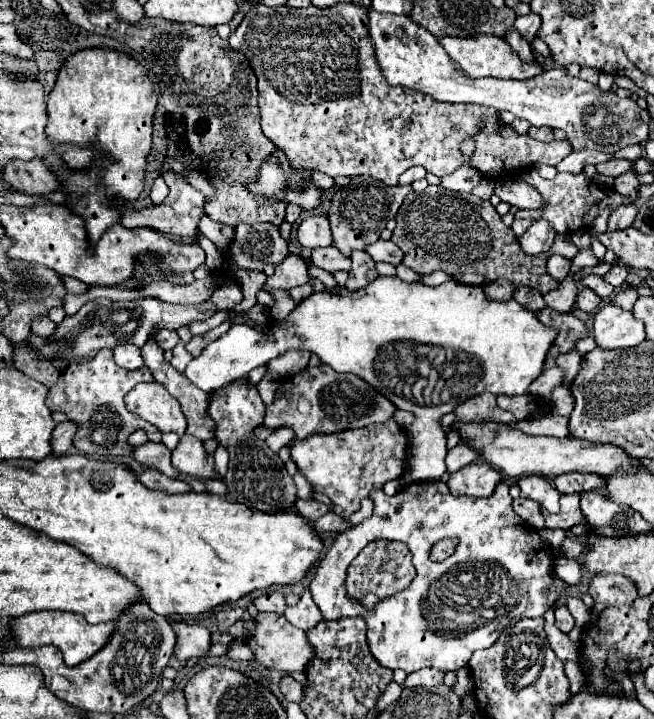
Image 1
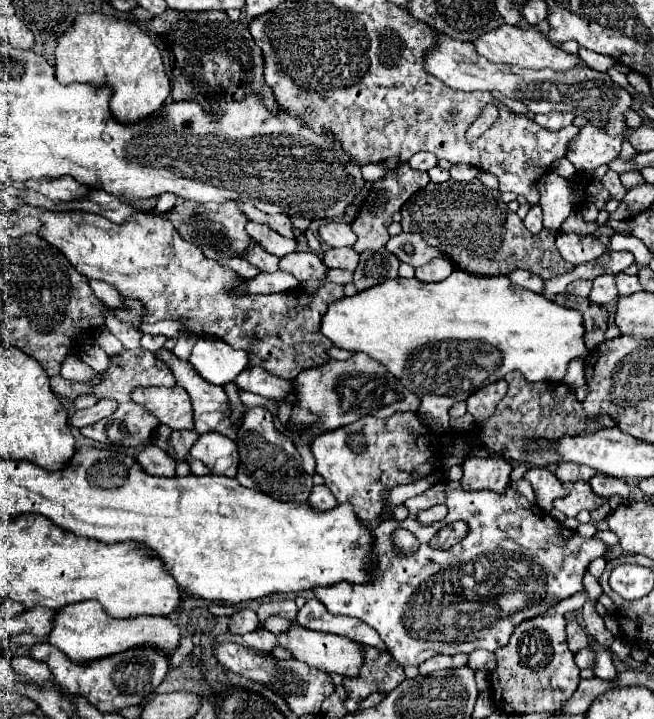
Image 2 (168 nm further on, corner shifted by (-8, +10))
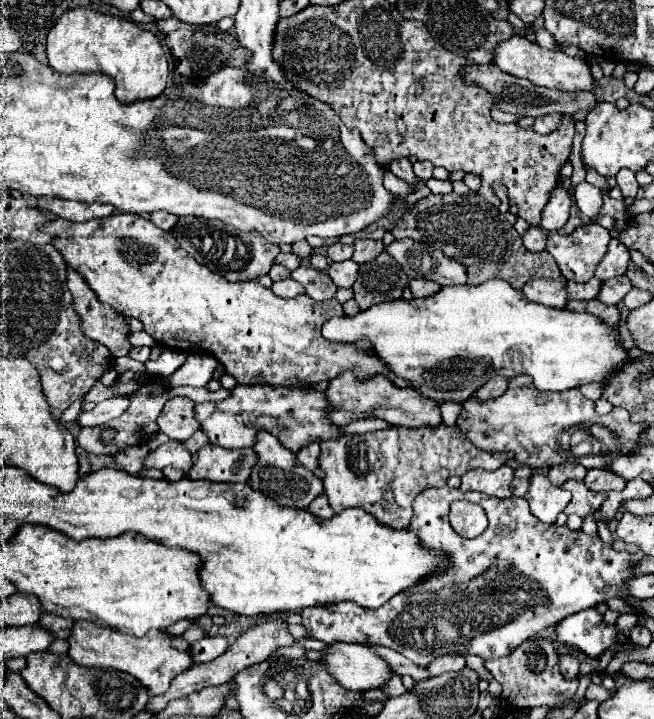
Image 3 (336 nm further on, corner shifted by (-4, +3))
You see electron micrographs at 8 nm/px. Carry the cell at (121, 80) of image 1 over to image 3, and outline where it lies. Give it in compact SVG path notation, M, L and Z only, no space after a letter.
M66 10L46 38L48 64L64 74L108 74L116 82L116 98L124 104L156 98L168 82L168 62L158 38L138 24L96 10Z

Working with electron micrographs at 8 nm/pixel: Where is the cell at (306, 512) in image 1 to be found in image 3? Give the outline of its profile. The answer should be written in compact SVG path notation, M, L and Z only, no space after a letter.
M322 494L322 496L318 496L310 506L308 506L308 510L314 514L314 516L318 516L318 518L332 518L334 516L334 512L332 512L332 508L330 508L330 504L328 504L328 498Z

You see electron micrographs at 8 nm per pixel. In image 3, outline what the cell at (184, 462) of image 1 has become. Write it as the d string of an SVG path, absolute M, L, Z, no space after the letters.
M214 444L204 446L194 454L194 464L188 470L192 480L210 480L210 482L248 482L252 468L256 466L254 448L226 450Z

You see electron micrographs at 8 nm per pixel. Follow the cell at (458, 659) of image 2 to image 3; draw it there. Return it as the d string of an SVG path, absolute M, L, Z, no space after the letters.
M440 656L432 660L432 664L428 666L432 676L440 676L444 672L458 672L462 668L464 668L464 656Z

